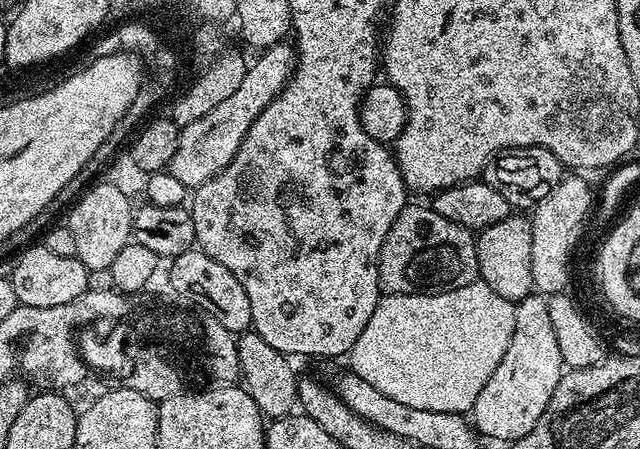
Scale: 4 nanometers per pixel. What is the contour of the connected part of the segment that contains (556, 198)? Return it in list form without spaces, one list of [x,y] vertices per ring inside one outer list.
[[[566,175],[555,189],[536,207],[532,223],[532,283],[542,295],[561,293],[570,281],[570,260],[579,248],[575,238],[581,237],[587,228],[586,216],[591,215],[596,205],[596,193],[582,175]]]

